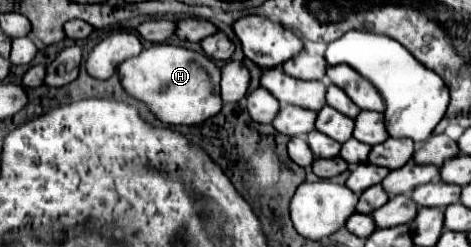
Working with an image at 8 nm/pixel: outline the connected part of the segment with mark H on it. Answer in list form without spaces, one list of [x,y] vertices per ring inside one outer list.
[[[153,45],[143,49],[137,57],[123,61],[117,73],[123,89],[133,99],[145,103],[149,111],[165,125],[199,125],[221,111],[221,69],[203,53],[173,45]]]

